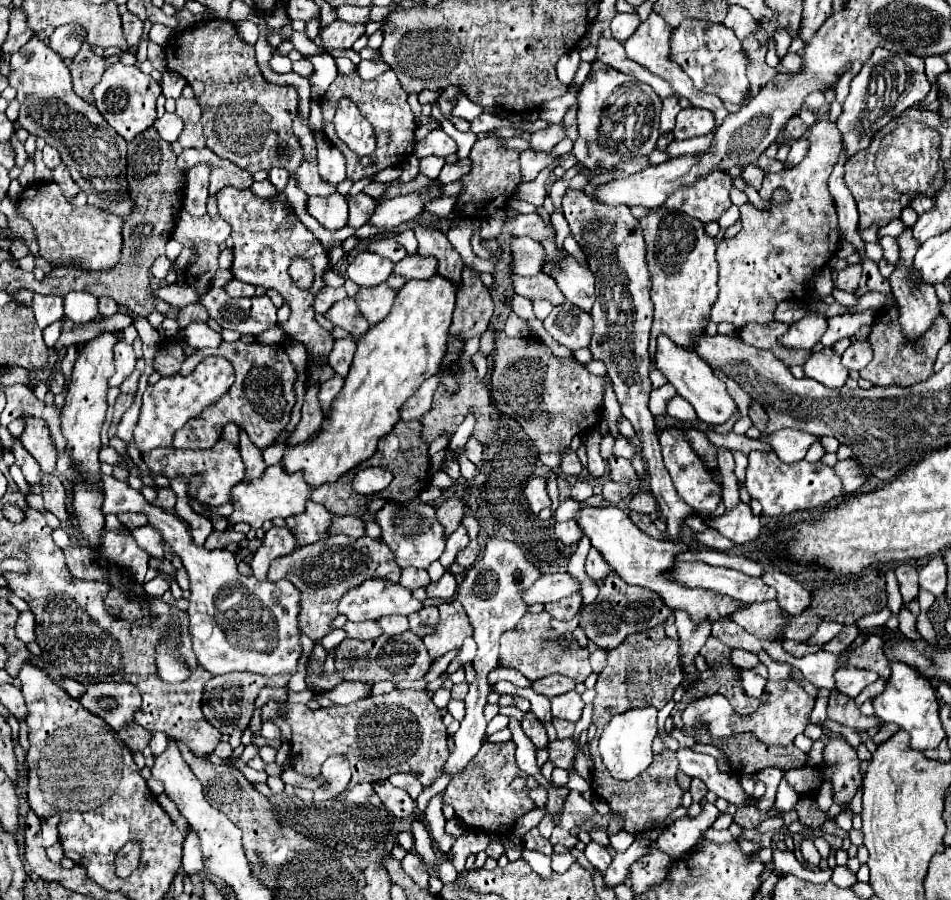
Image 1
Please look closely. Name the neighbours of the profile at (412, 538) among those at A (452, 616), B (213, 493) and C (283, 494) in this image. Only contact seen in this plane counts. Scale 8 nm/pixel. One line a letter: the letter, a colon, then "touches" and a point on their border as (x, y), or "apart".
A: apart
B: apart
C: apart

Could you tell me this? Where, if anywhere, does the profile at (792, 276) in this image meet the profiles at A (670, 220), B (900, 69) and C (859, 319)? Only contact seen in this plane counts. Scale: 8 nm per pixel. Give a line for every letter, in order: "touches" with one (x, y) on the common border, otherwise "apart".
A: touches (717, 281)
B: touches (840, 137)
C: apart

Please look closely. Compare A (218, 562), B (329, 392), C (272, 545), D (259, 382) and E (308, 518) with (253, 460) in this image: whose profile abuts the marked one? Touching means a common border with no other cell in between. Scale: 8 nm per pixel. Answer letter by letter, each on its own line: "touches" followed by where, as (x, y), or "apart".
A: apart
B: apart
C: apart
D: touches (250, 438)
E: apart

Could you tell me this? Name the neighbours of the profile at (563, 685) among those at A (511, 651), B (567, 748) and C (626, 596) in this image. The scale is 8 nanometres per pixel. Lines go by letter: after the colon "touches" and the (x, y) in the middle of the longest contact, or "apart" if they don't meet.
A: touches (559, 674)
B: apart
C: apart

